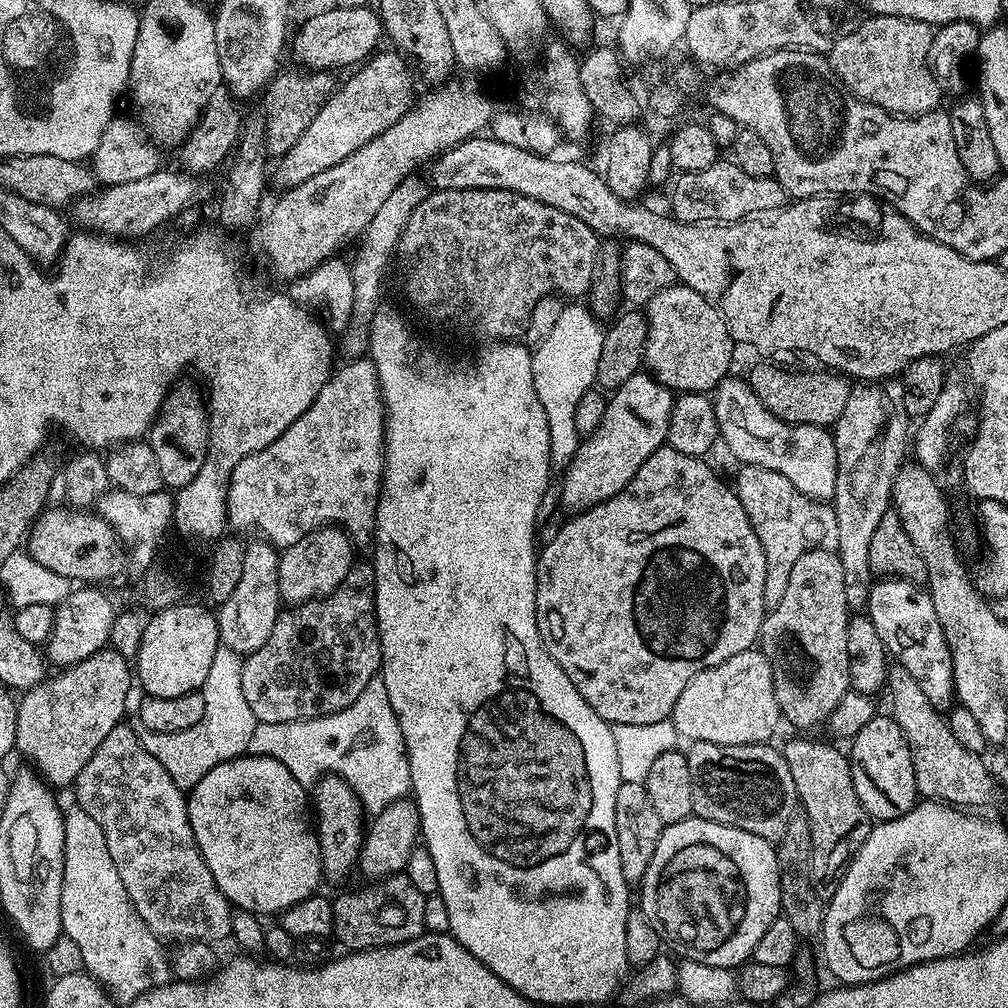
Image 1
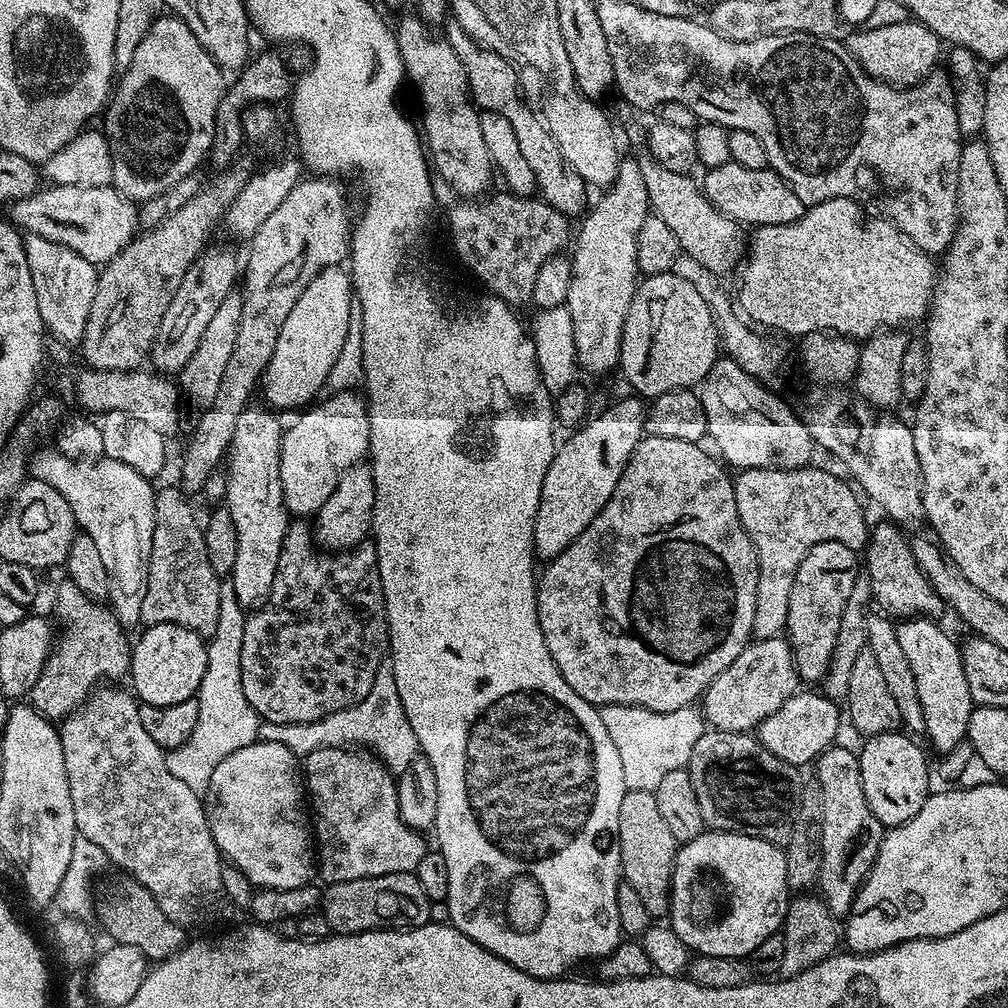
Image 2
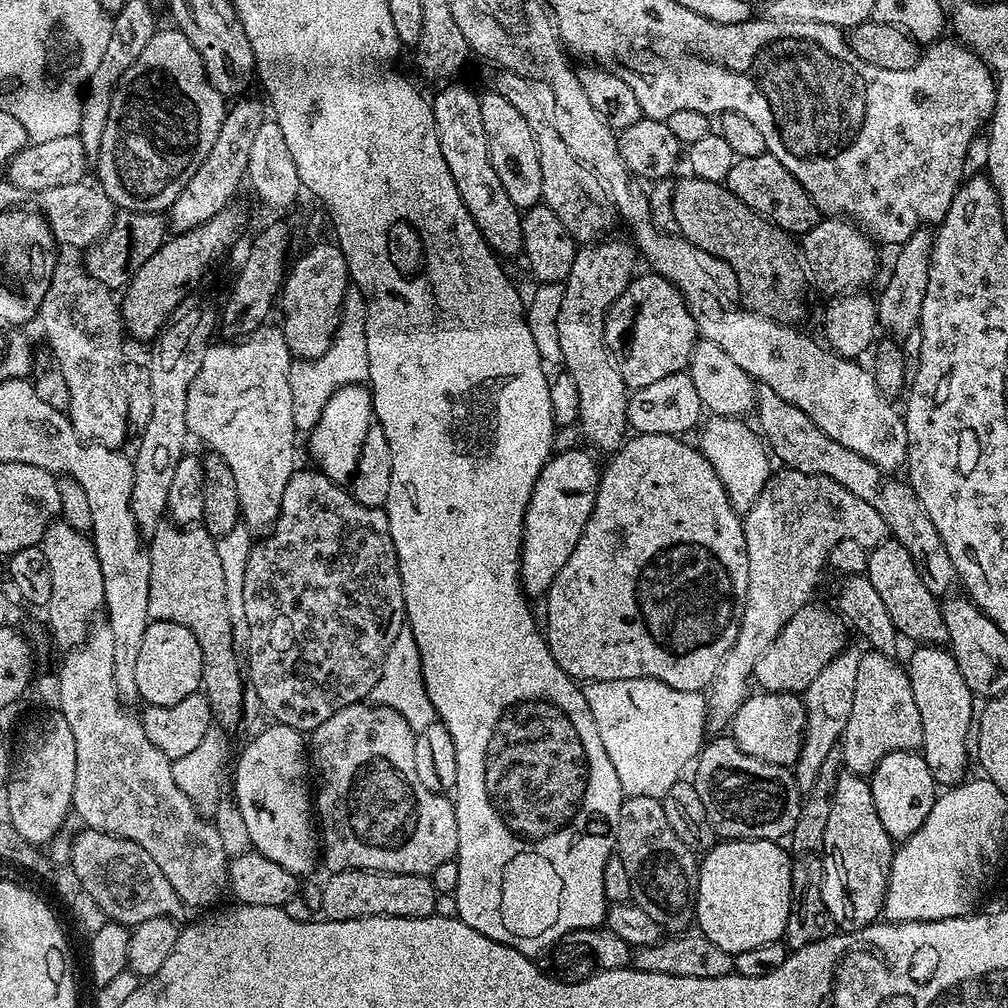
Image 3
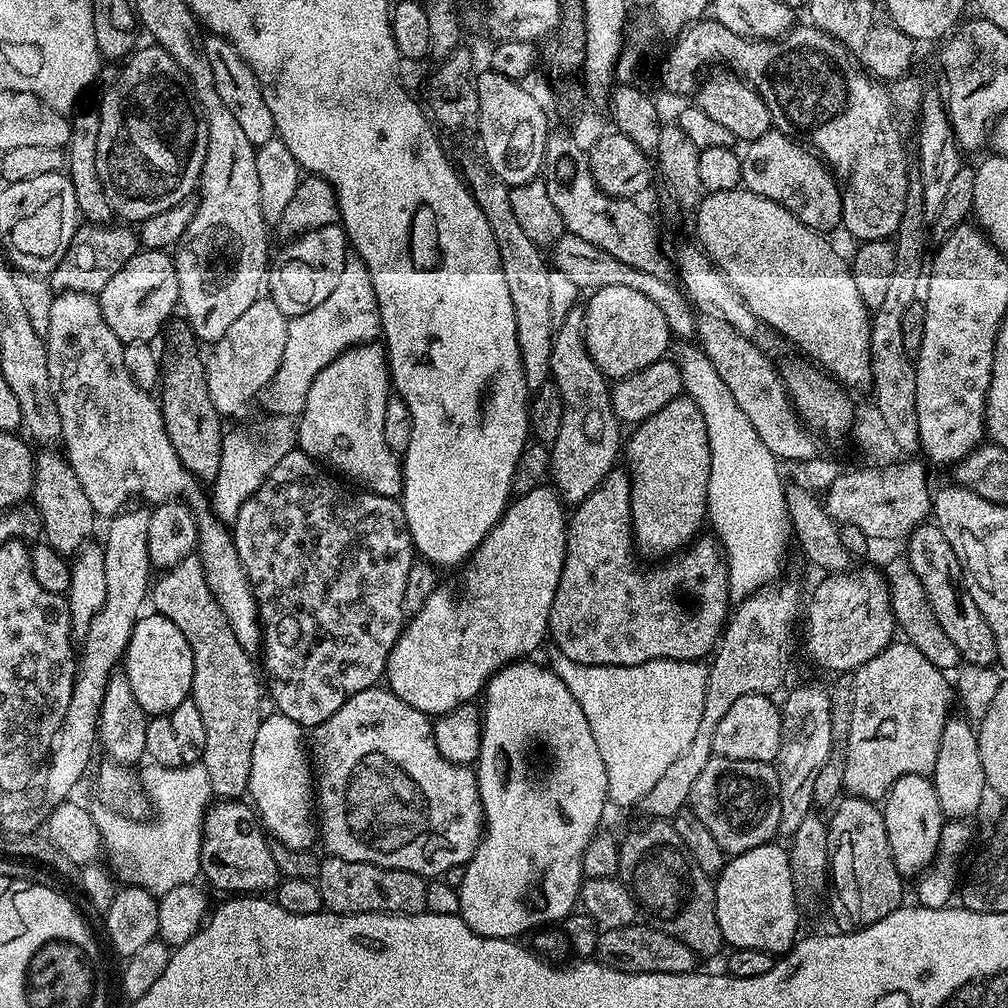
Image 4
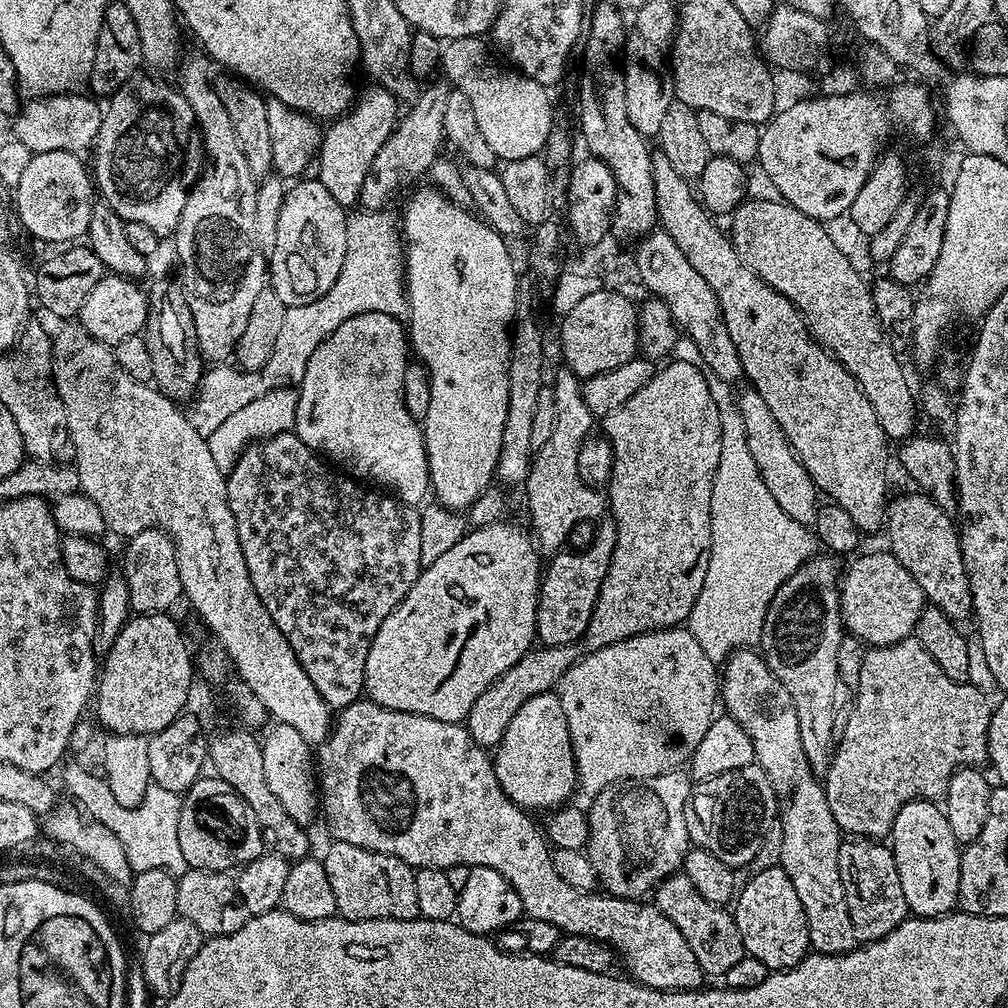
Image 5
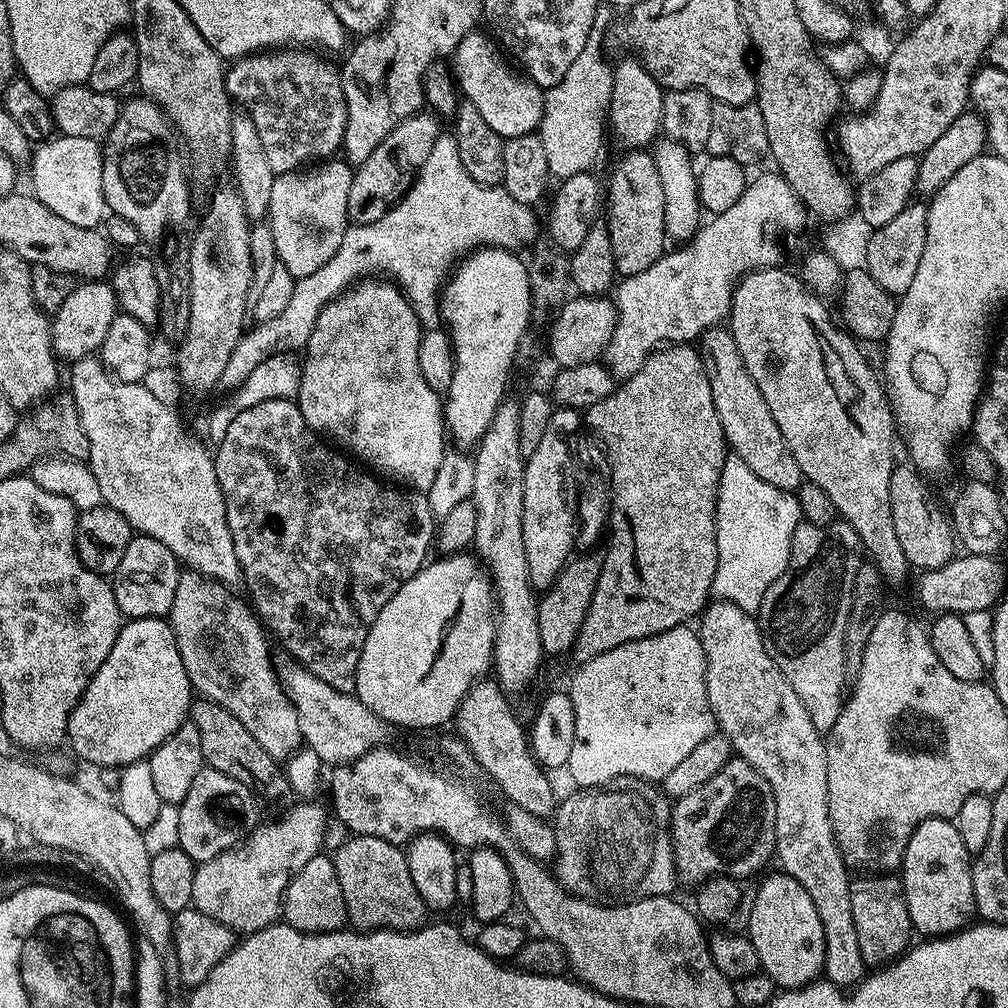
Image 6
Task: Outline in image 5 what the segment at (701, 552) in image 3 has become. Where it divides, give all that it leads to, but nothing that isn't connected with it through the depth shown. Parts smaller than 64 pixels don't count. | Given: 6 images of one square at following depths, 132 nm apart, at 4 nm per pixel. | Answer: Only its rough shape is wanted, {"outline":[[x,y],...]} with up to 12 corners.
{"outline":[[604,518],[585,552],[547,561],[536,607],[541,645],[583,637],[614,554]]}

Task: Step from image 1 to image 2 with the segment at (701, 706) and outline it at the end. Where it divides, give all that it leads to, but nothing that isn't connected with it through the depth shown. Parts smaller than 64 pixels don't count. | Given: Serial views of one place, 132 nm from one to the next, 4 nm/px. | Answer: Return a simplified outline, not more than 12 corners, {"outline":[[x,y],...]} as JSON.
{"outline":[[780,636],[749,643],[702,697],[713,729],[751,733],[796,695]]}

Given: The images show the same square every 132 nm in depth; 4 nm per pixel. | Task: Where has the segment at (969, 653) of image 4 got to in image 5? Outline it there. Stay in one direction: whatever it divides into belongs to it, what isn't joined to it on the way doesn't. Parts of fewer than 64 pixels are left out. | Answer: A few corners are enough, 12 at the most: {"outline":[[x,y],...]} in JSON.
{"outline":[[919,490],[891,501],[893,556],[952,620],[973,615],[953,517]]}

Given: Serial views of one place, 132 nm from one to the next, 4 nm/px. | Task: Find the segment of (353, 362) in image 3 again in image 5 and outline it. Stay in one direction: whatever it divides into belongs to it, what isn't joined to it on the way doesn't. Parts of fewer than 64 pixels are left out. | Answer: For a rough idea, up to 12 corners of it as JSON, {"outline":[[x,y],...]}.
{"outline":[[356,210],[334,286],[286,307],[259,370],[203,373],[190,419],[205,438],[275,388],[346,318],[407,317],[406,248],[388,210]]}

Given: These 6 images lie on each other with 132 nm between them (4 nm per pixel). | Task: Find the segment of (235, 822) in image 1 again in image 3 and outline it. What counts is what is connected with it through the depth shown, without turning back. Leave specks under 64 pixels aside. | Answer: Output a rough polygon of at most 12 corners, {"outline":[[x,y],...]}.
{"outline":[[269,723],[232,788],[249,842],[298,878],[318,868],[306,740]]}

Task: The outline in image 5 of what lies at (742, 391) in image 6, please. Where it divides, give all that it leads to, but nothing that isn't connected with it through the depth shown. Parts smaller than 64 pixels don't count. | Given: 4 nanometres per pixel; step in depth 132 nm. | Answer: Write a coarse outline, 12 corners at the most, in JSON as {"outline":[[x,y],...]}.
{"outline":[[755,388],[736,396],[774,502],[815,525],[818,489]]}

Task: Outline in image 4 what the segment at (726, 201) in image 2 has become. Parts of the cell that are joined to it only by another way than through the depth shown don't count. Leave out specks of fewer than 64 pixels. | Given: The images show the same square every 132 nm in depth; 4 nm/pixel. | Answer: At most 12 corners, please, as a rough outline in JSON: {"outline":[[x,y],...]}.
{"outline":[[775,130],[740,157],[743,187],[815,232],[842,193],[817,153]]}

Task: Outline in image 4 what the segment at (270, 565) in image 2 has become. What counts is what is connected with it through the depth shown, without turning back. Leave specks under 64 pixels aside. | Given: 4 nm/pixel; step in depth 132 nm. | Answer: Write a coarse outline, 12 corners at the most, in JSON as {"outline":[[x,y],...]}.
{"outline":[[249,306],[206,360],[221,417],[246,415],[278,374],[288,321]]}

